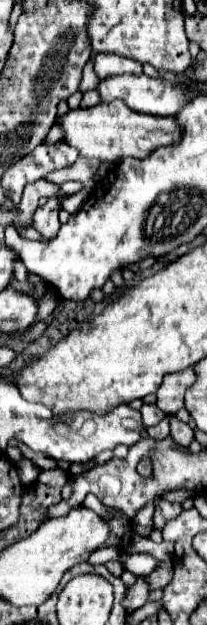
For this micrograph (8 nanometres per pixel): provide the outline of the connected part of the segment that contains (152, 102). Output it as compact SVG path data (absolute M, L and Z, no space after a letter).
M113 75L111 79L99 81L97 91L99 91L101 101L105 101L105 103L121 99L133 111L149 113L149 115L163 115L163 117L175 115L185 105L185 101L189 99L187 85L177 87L177 85L173 85L173 83L165 81L165 79L151 79L147 75Z

